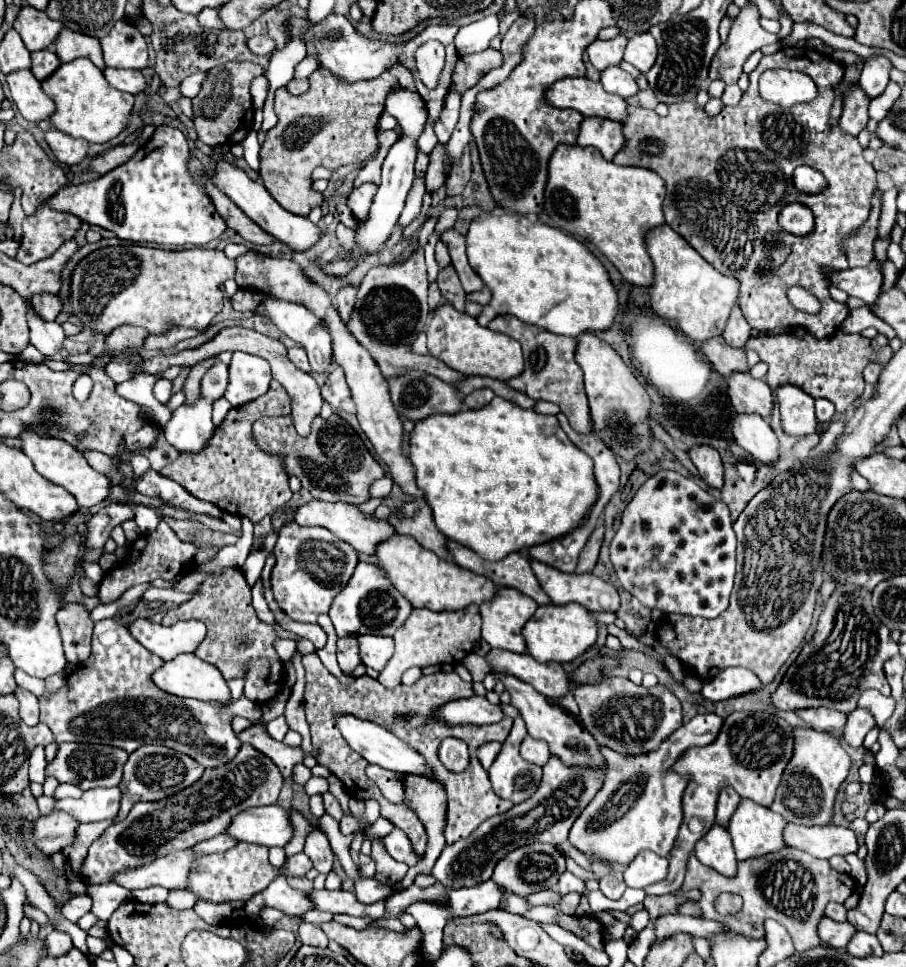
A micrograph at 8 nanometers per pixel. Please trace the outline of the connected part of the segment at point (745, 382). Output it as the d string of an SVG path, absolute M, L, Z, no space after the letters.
M731 373L725 377L727 395L737 413L759 413L761 417L769 417L775 405L773 393L763 379L753 379L749 373Z

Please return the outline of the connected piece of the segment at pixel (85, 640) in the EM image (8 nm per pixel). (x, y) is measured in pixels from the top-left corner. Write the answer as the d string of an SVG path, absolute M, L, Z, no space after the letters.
M65 603L57 613L57 625L63 633L63 649L69 663L81 663L91 653L93 619L85 605Z

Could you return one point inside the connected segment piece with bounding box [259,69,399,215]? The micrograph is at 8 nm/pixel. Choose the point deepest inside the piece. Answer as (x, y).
(333, 123)

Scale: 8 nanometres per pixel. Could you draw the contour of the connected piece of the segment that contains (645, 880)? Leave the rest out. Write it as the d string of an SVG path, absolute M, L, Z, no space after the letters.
M641 851L627 865L627 869L623 873L625 883L627 883L627 887L643 889L643 887L647 887L651 883L657 883L657 881L665 879L667 865L669 865L669 859L659 857L657 853L651 853L651 851Z

